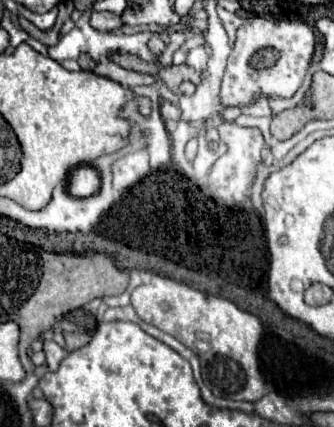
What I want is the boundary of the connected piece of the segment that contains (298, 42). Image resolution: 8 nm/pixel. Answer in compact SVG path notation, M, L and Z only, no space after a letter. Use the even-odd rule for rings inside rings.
M254 17L250 23L238 29L236 43L232 47L232 55L228 59L228 67L222 79L220 101L224 105L244 107L254 97L250 95L278 95L292 97L296 89L302 85L306 69L310 65L314 53L314 31L302 21L270 21L264 17ZM264 49L276 49L276 63L268 67L256 67L252 59Z

